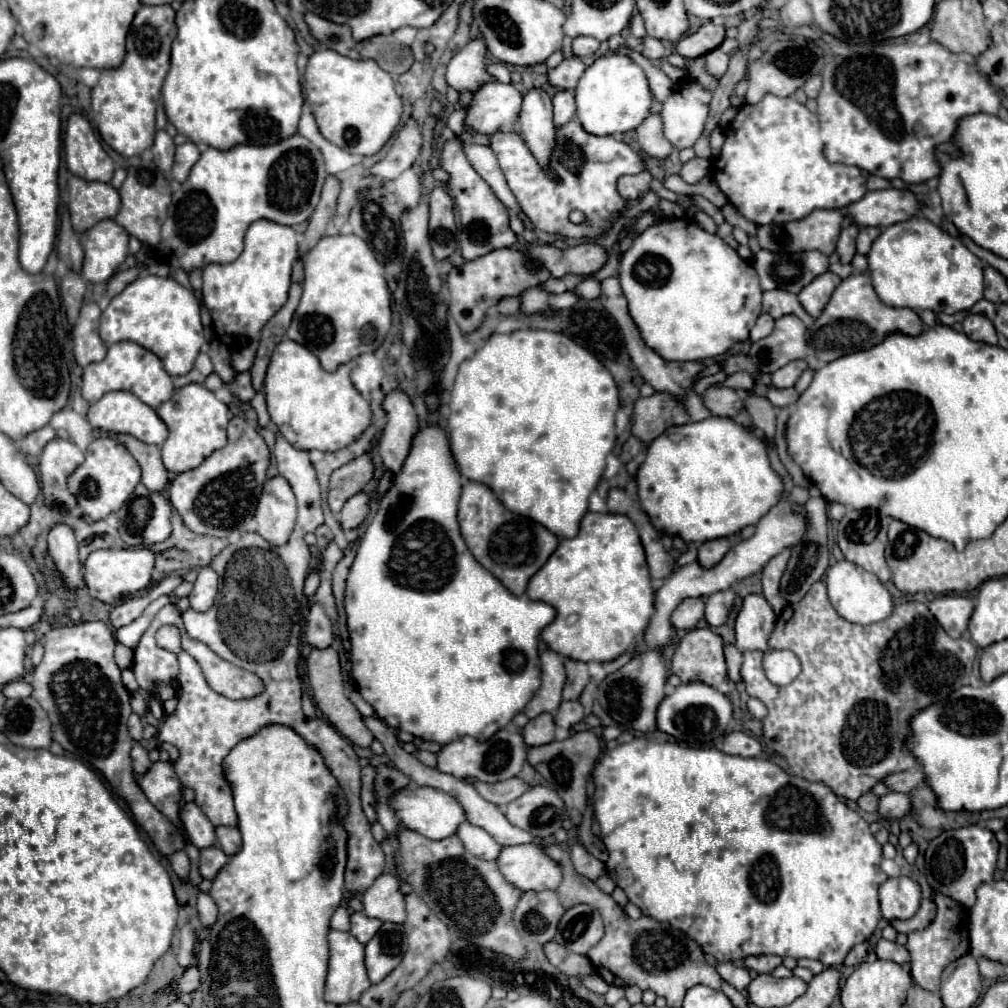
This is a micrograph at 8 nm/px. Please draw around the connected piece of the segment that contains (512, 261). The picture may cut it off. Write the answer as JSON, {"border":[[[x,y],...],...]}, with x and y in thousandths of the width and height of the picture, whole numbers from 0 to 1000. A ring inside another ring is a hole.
{"border":[[[515,247],[487,249],[475,257],[461,259],[457,265],[451,265],[445,269],[445,275],[443,275],[443,285],[445,285],[445,295],[447,295],[445,311],[459,330],[467,330],[477,324],[485,305],[493,303],[499,295],[517,293],[521,287],[531,285],[537,279],[541,279],[541,269],[525,267],[523,255],[519,249]]]}

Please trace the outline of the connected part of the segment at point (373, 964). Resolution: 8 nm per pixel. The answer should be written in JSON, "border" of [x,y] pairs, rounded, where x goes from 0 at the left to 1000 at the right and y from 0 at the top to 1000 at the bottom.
{"border":[[[380,916],[376,926],[362,938],[362,957],[368,975],[380,973],[398,955],[402,939],[400,918]]]}

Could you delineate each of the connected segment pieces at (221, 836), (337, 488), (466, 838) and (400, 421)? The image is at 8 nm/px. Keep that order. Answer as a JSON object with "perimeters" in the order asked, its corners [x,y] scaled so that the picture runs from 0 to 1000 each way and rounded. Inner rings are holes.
{"perimeters":[[[[215,820],[215,836],[219,838],[219,842],[229,850],[237,844],[239,840],[239,826],[235,820]]],[[[368,443],[364,445],[364,449],[360,449],[352,457],[332,465],[326,477],[326,491],[324,491],[326,505],[330,509],[336,509],[342,497],[348,491],[356,489],[370,475],[370,469],[372,469],[372,461],[368,453]]],[[[463,814],[455,820],[453,828],[459,834],[463,844],[467,844],[471,850],[477,850],[483,854],[491,854],[495,850],[495,844],[499,842],[495,836],[491,836],[491,832],[481,822],[467,818]]],[[[396,386],[382,394],[380,404],[384,408],[384,422],[376,436],[376,449],[382,463],[394,471],[406,451],[416,420],[408,396]]]]}

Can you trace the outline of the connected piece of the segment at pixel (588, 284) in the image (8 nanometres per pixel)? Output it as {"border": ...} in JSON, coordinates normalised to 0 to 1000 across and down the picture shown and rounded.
{"border":[[[580,277],[578,281],[574,281],[568,291],[572,295],[578,295],[578,297],[592,297],[594,295],[594,279],[590,277]]]}

